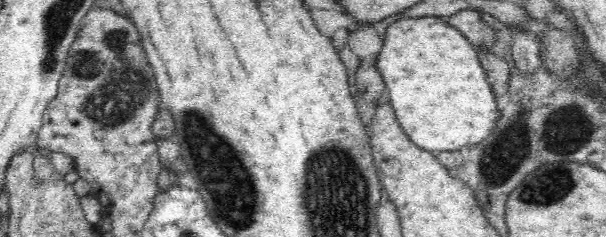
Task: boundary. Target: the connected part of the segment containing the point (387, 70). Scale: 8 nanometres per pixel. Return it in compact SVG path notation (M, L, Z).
M417 17L417 18L400 18L399 21L391 24L386 29L384 37L384 46L381 53L378 55L376 61L377 69L383 76L383 81L387 85L387 91L389 91L389 97L391 97L391 105L393 105L394 113L398 119L398 123L405 129L405 133L410 137L410 140L417 145L418 148L425 149L429 152L441 152L449 150L466 150L467 148L481 143L489 134L495 129L496 121L501 115L501 110L495 97L493 88L490 87L488 81L486 81L486 71L482 66L481 60L478 56L478 50L468 40L468 37L463 35L462 31L459 31L456 27L453 27L449 23L445 23L437 17Z

